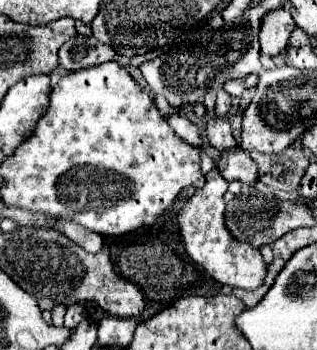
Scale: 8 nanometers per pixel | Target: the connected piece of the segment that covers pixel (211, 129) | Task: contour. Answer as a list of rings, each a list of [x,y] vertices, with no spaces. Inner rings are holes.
[[[217,117],[207,119],[205,131],[207,131],[209,143],[211,143],[219,153],[225,153],[225,151],[231,151],[231,149],[237,147],[235,137],[231,135],[231,127],[229,127],[229,123],[227,123],[225,119],[217,119]]]

